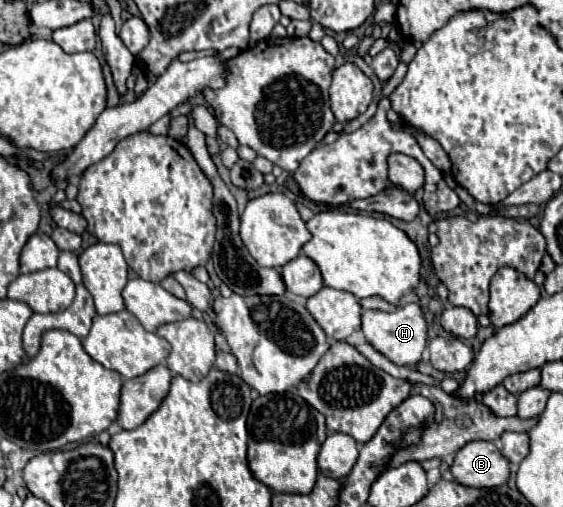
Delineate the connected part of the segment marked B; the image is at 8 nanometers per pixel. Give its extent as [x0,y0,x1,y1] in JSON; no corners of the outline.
[451,442,509,488]

